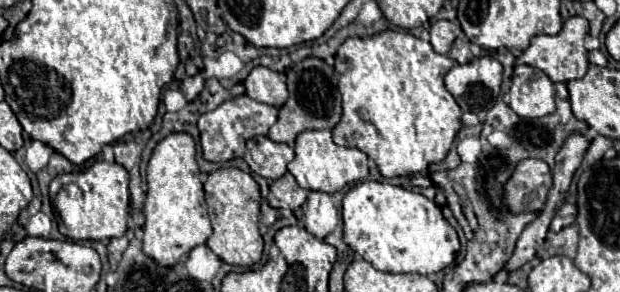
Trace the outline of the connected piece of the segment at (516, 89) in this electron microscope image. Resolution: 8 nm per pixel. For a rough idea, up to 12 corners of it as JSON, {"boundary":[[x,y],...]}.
{"boundary":[[515,66],[509,106],[521,118],[555,110],[555,84],[545,72]]}

